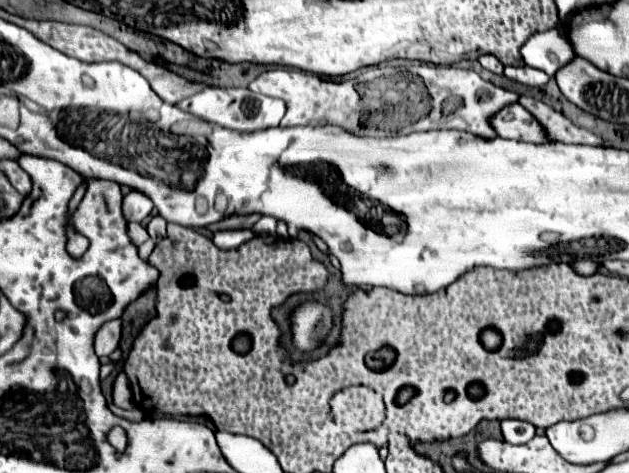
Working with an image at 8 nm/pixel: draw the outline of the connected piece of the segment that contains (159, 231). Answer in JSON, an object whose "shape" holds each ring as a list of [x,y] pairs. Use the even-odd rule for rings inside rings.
{"shape":[[[155,215],[155,217],[149,221],[149,225],[147,225],[147,233],[149,233],[149,237],[151,237],[153,241],[159,241],[159,239],[163,239],[163,235],[165,235],[165,227],[167,227],[167,221],[161,219],[159,215]]]}

